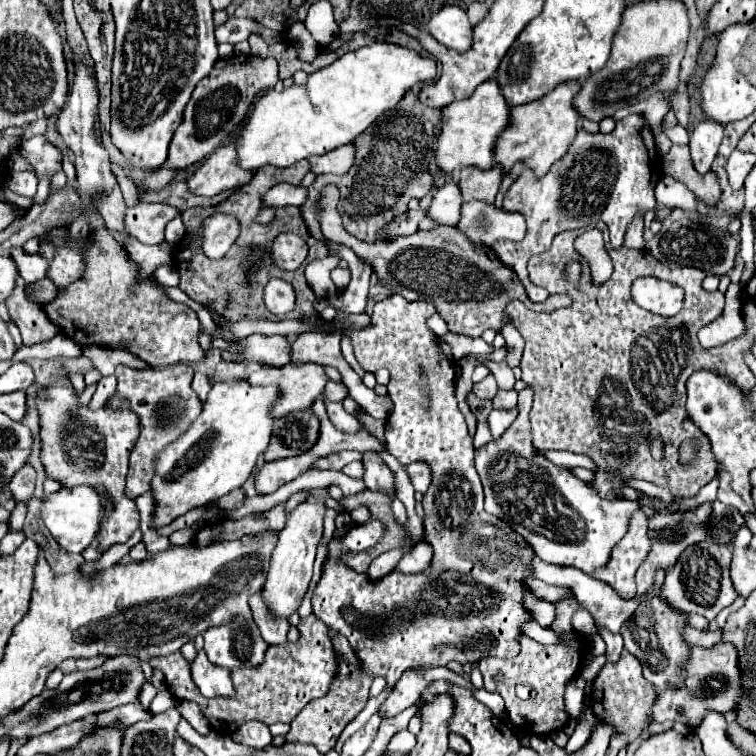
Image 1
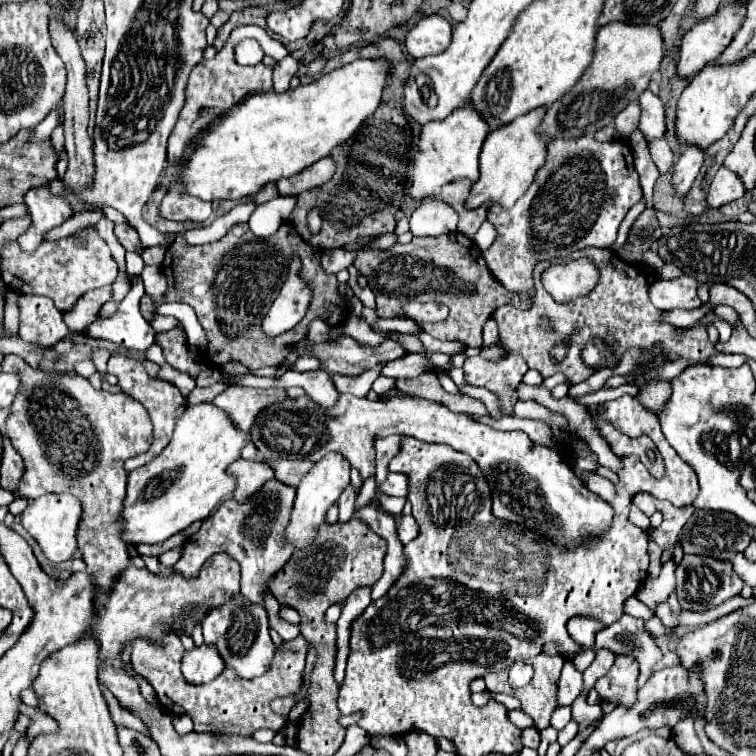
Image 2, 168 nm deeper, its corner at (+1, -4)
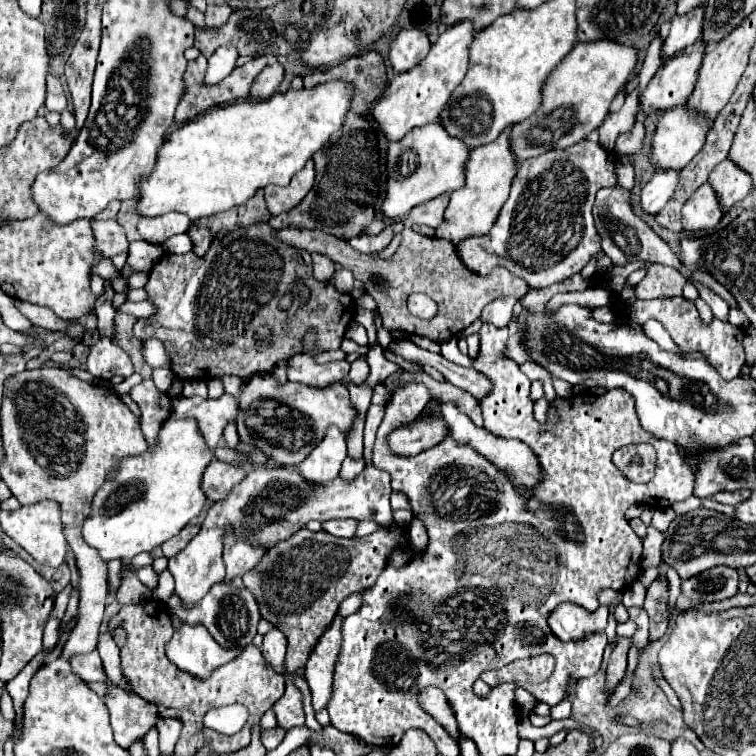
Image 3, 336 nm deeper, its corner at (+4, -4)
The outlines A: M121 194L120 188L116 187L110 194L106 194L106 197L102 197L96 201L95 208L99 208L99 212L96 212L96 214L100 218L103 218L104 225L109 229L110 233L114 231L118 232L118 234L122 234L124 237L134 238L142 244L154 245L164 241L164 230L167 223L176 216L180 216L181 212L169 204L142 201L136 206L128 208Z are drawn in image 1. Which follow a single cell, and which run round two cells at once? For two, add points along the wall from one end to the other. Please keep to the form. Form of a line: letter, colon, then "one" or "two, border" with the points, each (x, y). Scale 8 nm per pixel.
A: two, border (127, 206), (124, 211), (124, 224), (128, 228), (127, 232), (130, 237)

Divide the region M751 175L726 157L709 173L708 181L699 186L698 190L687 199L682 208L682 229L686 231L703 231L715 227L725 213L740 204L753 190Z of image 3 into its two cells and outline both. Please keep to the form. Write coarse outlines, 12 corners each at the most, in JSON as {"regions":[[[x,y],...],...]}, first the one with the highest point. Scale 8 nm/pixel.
{"regions":[[[726,157],[709,173],[723,213],[753,190],[751,175]],[[703,183],[682,208],[682,229],[703,231],[724,216],[719,195]]]}

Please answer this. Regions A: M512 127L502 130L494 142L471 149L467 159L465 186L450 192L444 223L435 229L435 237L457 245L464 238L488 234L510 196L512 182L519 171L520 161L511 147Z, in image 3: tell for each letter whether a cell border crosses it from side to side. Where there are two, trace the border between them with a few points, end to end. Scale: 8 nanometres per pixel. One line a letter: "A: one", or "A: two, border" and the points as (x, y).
A: one

